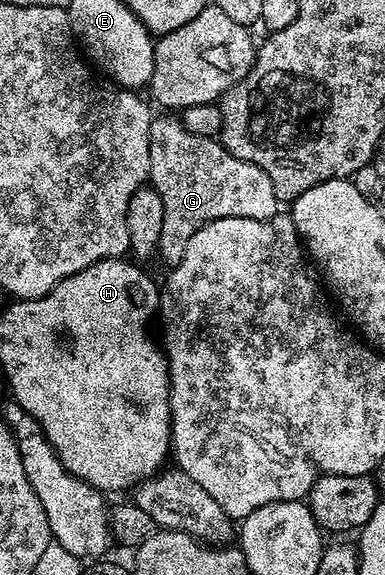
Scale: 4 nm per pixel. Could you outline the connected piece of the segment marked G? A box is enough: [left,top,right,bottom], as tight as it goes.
[149,115,278,266]

